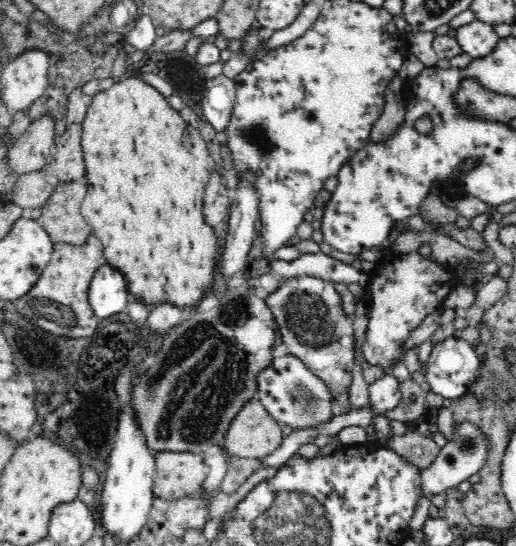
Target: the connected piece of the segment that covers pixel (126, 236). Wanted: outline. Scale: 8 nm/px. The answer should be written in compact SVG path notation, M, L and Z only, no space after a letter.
M134 74L122 81L115 82L109 89L98 91L93 98L89 99L81 136L83 160L86 163L86 173L88 173L88 193L85 193L82 200L81 214L91 227L91 233L102 242L106 263L124 274L129 286L129 294L142 297L146 301L146 307L154 307L160 301L170 301L183 309L198 305L198 300L202 301L206 289L215 283L214 267L216 267L216 255L218 255L218 247L216 246L218 242L214 234L214 227L210 227L205 222L202 213L202 195L204 195L204 187L210 179L210 171L213 171L214 164L212 163L212 167L210 167L210 161L213 160L210 159L208 145L204 143L201 135L195 132L194 124L184 122L184 119L178 114L178 110L168 104L168 100L162 93Z

